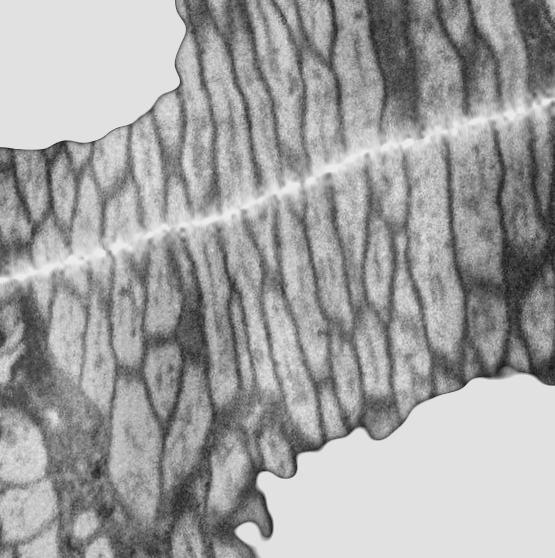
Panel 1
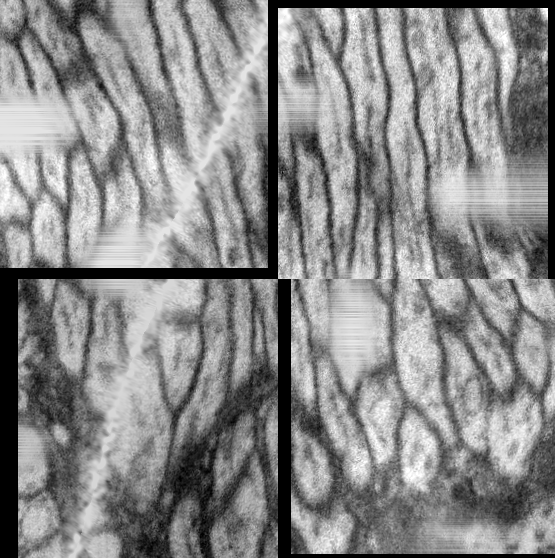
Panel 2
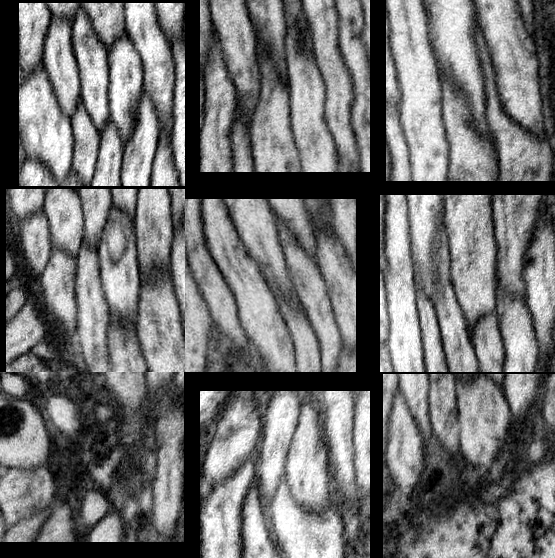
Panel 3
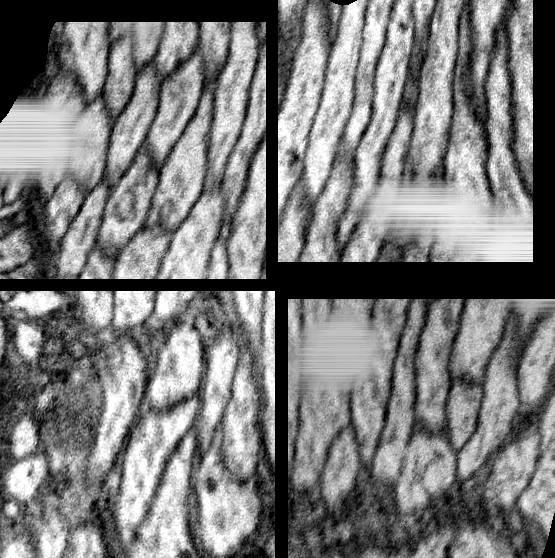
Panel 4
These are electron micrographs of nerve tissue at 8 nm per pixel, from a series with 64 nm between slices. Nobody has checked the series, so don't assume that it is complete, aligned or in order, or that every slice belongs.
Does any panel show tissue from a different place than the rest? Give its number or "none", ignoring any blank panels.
none

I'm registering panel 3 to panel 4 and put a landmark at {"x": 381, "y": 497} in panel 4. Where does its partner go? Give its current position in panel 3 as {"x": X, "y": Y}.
{"x": 444, "y": 440}

